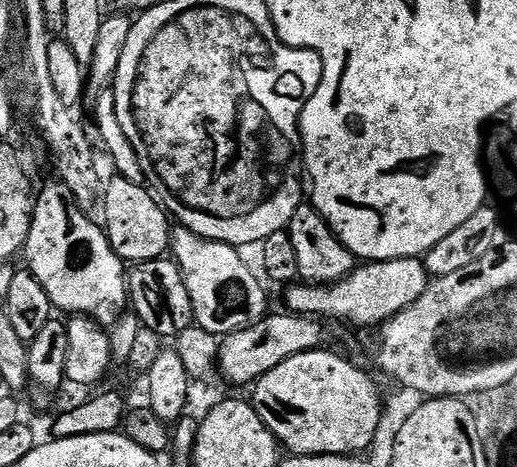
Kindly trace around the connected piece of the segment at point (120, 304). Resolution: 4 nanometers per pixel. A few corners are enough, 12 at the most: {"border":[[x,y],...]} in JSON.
{"border":[[52,179],[26,268],[58,312],[114,326],[129,273],[104,226]]}

